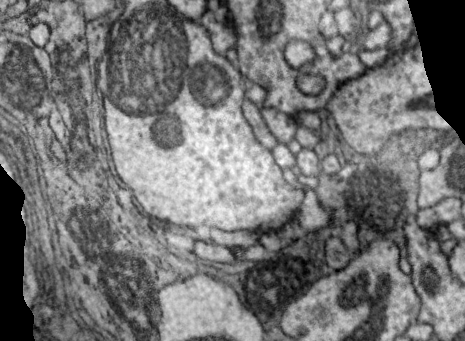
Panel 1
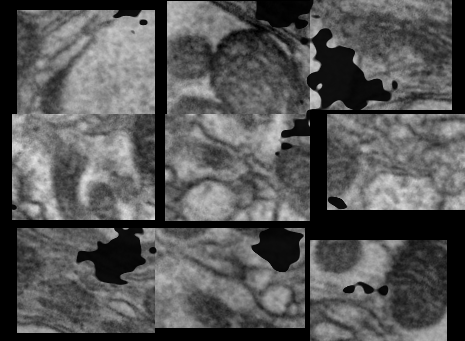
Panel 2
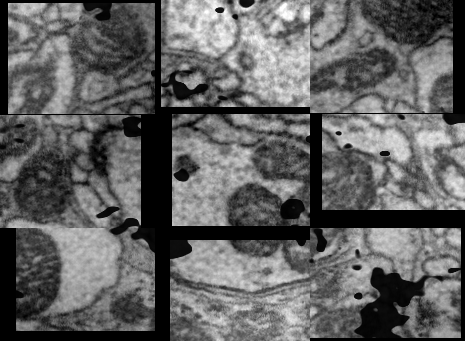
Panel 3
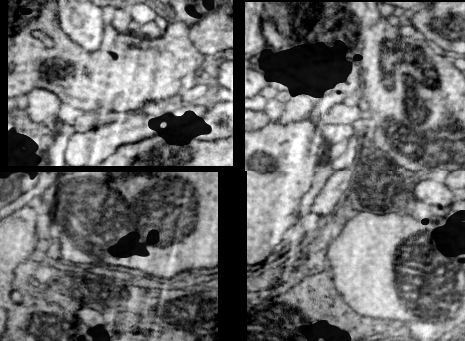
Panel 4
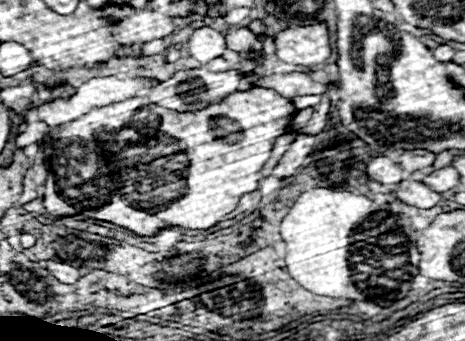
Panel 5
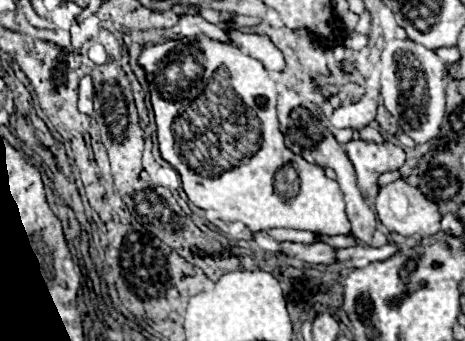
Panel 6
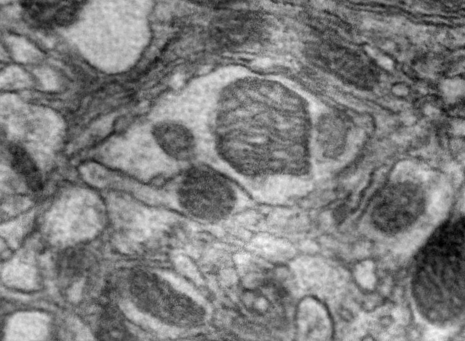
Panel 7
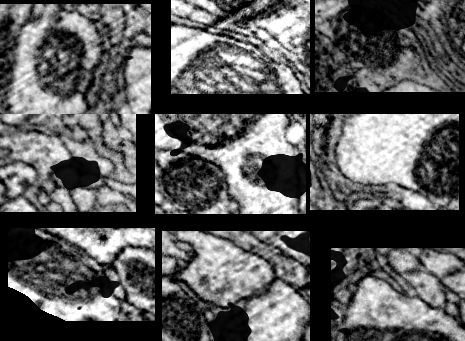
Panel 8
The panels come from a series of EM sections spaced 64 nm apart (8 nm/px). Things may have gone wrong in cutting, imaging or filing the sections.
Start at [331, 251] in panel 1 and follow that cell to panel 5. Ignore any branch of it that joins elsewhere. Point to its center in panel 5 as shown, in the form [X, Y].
[288, 85]

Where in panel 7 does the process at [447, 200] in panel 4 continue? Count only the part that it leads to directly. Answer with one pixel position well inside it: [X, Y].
[49, 79]

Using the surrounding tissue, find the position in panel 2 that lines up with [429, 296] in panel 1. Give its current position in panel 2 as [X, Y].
[209, 149]

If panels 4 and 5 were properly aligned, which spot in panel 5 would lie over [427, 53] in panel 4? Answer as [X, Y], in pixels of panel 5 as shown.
[395, 30]

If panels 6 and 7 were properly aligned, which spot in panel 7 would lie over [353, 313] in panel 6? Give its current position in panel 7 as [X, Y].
[37, 109]

